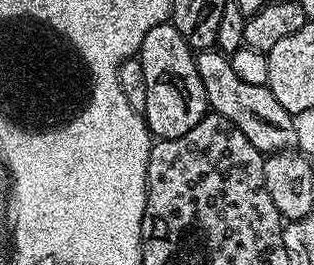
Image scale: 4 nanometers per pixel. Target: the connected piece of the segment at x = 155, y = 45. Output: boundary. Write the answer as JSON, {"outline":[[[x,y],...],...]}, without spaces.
{"outline":[[[172,21],[155,25],[139,52],[143,73],[147,80],[147,105],[143,112],[145,126],[157,139],[183,137],[187,129],[195,129],[207,113],[203,81],[199,81],[199,69],[194,48],[183,41],[183,33],[175,29]]]}

